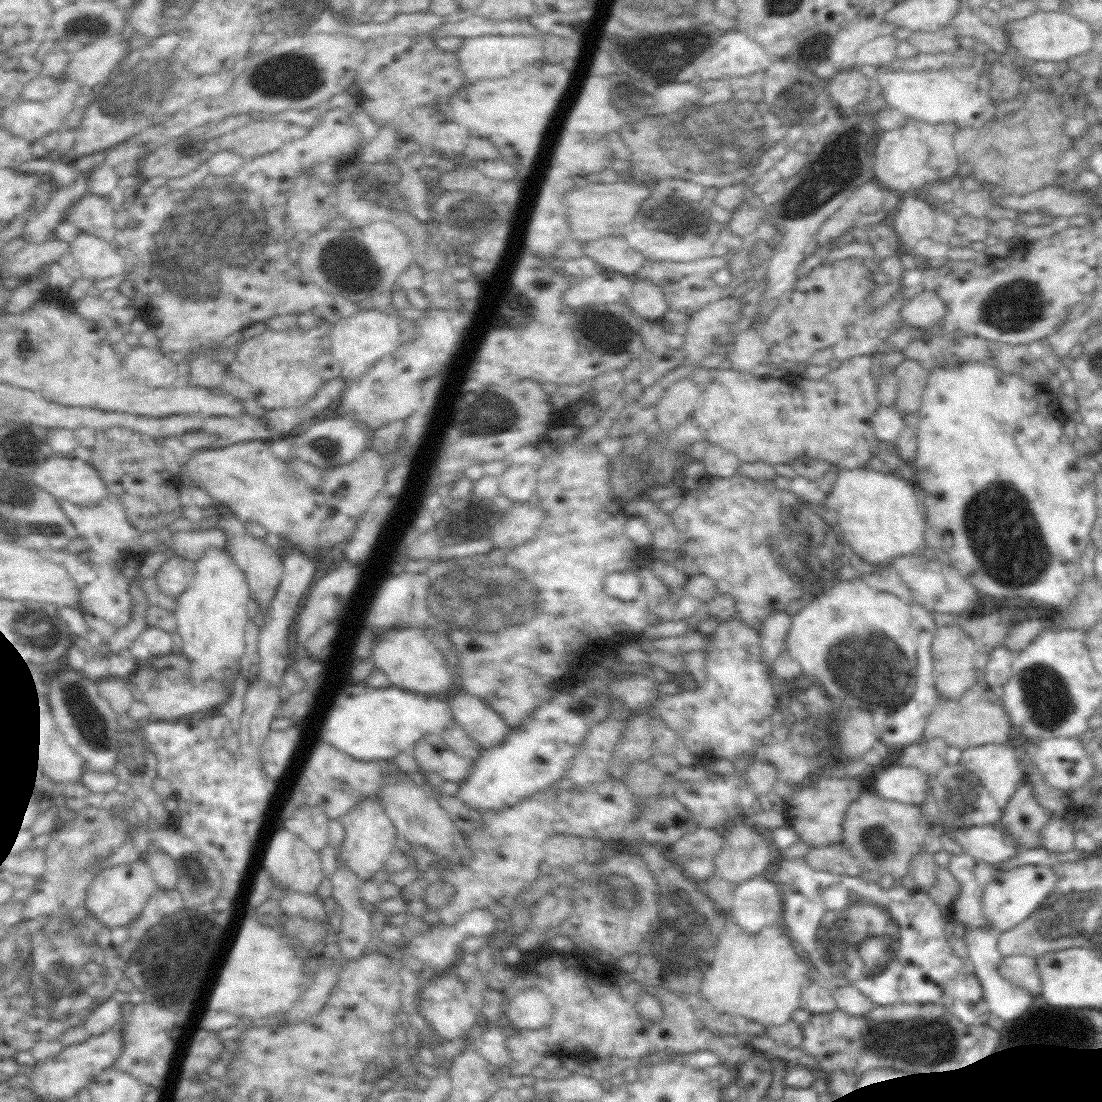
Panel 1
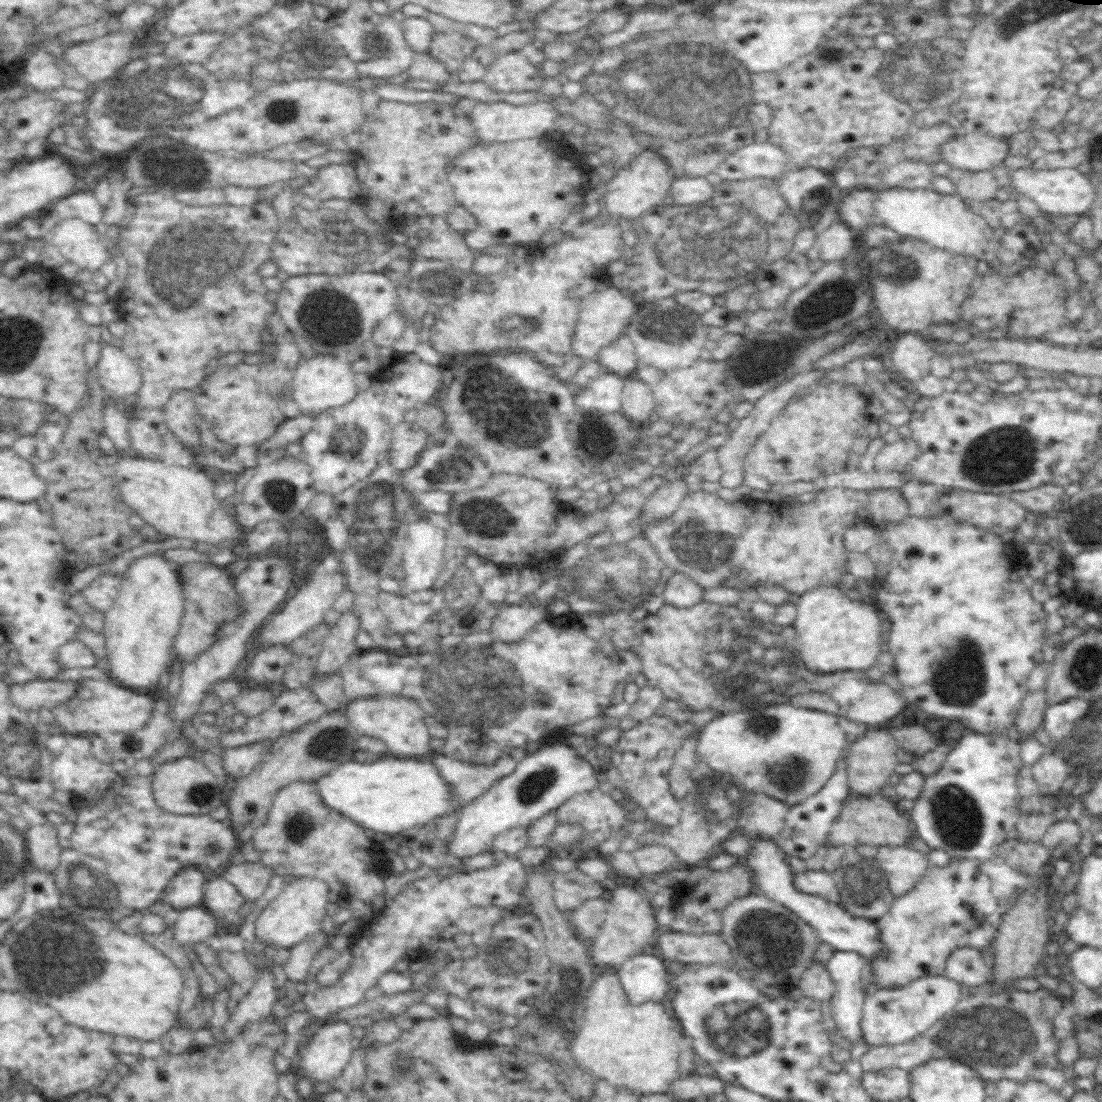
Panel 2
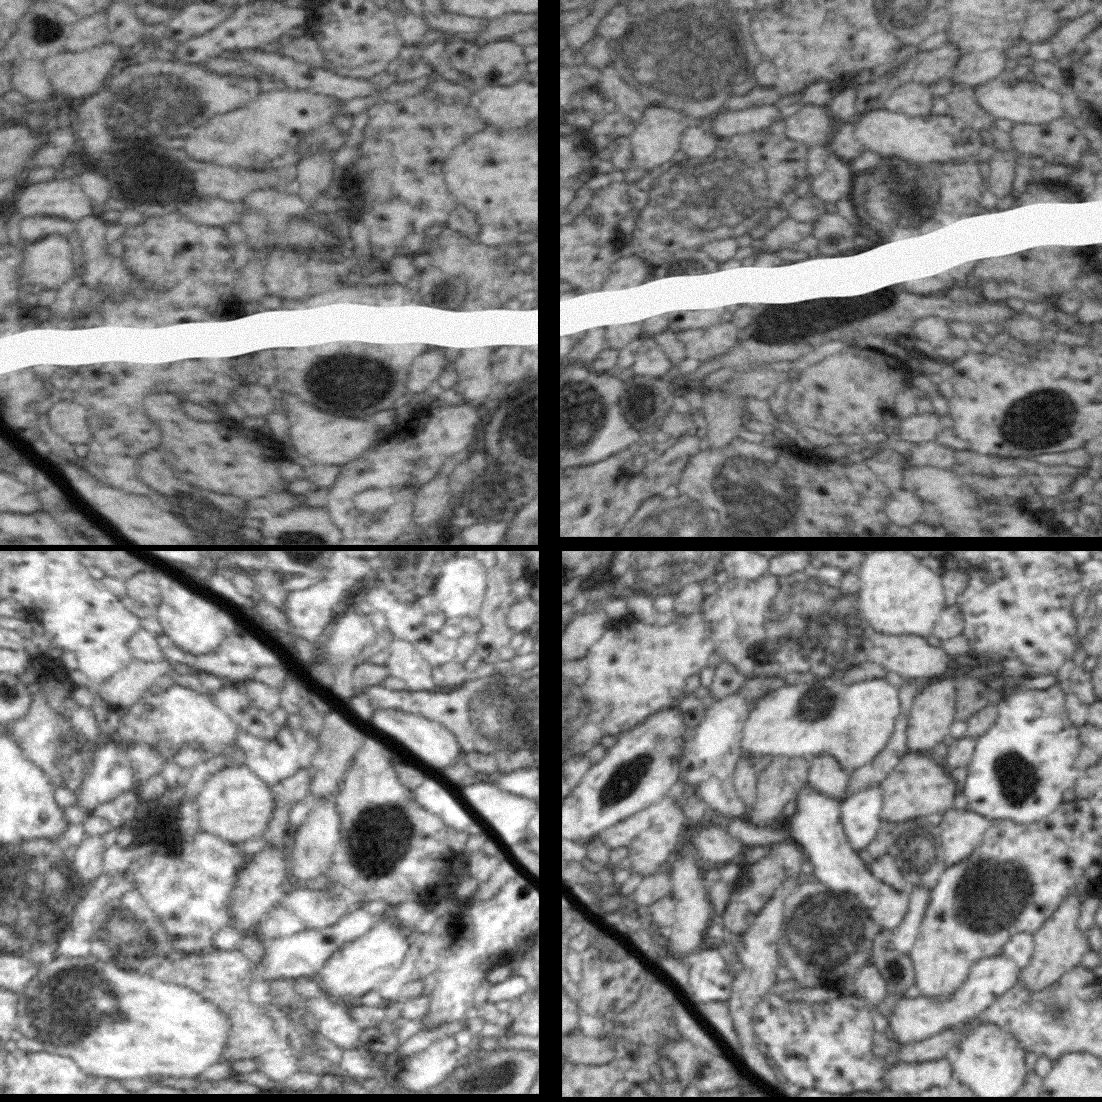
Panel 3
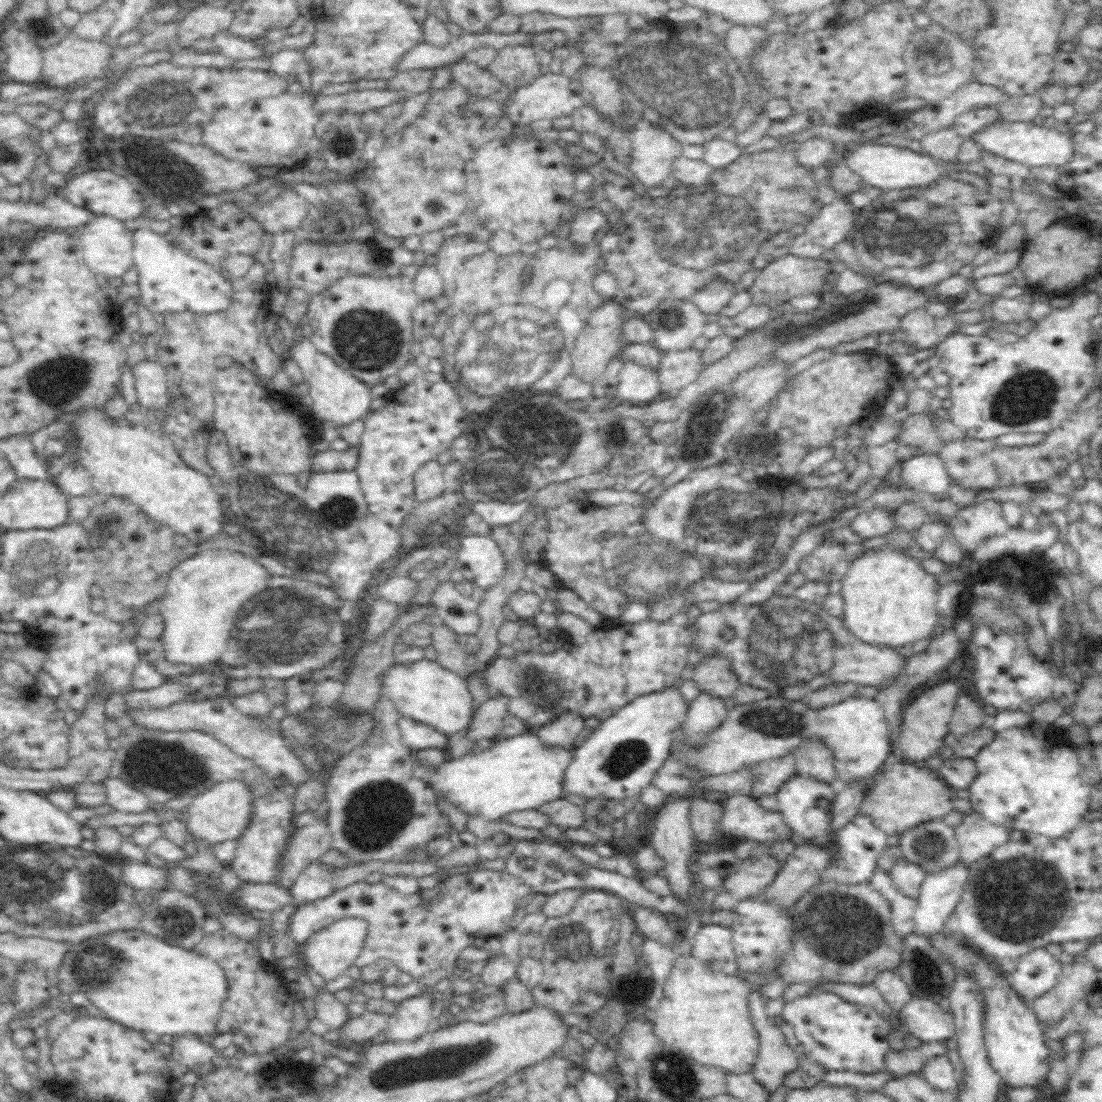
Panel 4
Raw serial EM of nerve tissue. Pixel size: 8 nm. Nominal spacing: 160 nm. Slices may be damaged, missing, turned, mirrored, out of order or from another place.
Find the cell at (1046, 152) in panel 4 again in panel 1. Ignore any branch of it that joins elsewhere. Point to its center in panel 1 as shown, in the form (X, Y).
(1048, 36)

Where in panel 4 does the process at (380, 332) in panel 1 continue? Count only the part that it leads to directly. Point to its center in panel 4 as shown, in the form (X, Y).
(337, 397)

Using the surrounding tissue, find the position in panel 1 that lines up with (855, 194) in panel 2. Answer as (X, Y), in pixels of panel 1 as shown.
(835, 75)

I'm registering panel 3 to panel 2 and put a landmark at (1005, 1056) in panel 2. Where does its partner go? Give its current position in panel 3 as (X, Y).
(1053, 1034)

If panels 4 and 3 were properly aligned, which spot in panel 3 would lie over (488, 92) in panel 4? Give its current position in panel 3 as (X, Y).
(468, 93)

